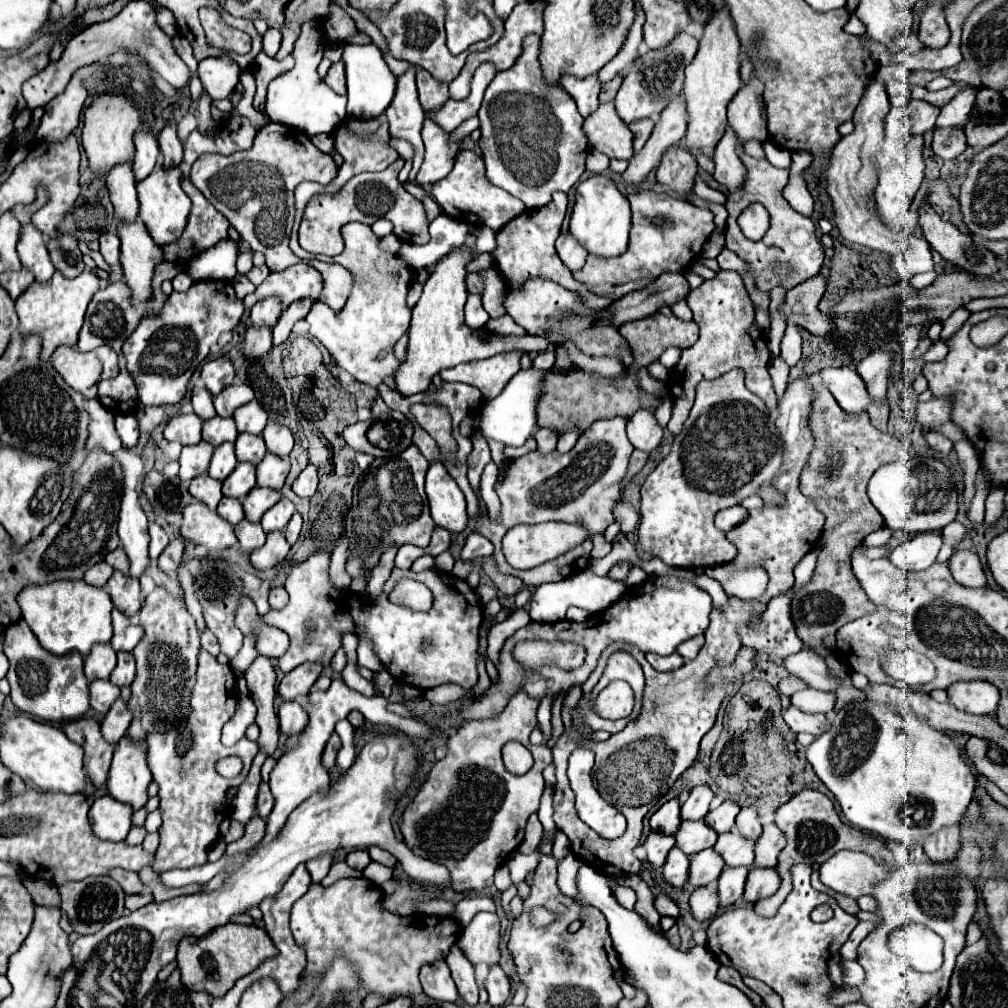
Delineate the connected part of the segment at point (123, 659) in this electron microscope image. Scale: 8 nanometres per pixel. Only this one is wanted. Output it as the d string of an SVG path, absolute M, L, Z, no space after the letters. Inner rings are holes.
M118 652L118 664L110 674L112 684L122 688L126 684L132 684L134 676L136 676L136 660L134 660L132 652Z

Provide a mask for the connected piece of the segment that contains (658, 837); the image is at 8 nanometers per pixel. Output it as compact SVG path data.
M650 832L650 836L644 842L644 848L648 852L648 862L652 864L652 868L660 868L666 862L666 854L674 844L676 844L674 836Z

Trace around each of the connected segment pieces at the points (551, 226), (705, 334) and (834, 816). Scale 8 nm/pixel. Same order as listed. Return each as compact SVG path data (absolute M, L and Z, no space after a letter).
M554 192L552 202L546 204L544 208L526 210L524 214L516 216L514 220L510 220L496 234L496 250L492 252L492 258L496 262L498 272L506 280L506 284L512 286L512 288L520 288L530 278L552 280L552 282L564 286L566 290L576 292L586 306L590 306L590 308L606 308L608 304L614 302L614 298L612 296L592 294L582 282L576 282L572 278L572 272L560 262L560 258L556 254L554 242L556 242L556 238L560 234L560 226L562 226L562 220L566 216L566 206L568 206L568 196L564 192Z
M720 270L712 280L704 280L700 288L690 290L686 304L694 314L694 322L700 328L700 338L694 346L684 348L678 364L672 368L668 378L668 392L674 402L672 418L668 430L678 434L688 412L694 404L694 388L706 378L720 378L732 368L740 368L746 374L746 388L760 396L768 408L776 408L776 394L772 388L772 378L768 374L770 352L766 346L766 336L756 328L754 304L744 290L742 278L732 270Z
M802 790L796 796L792 796L786 804L782 804L776 810L776 824L780 826L780 830L784 830L786 834L786 848L780 852L778 856L778 872L782 878L782 886L776 894L758 900L754 904L756 914L760 916L774 916L776 910L780 908L780 904L786 900L786 896L792 890L792 872L790 868L794 864L820 864L824 860L828 860L832 854L836 854L838 850L860 850L860 852L868 852L870 856L874 856L876 860L882 860L884 864L894 864L894 856L892 852L886 848L886 844L882 840L878 840L876 836L862 832L858 828L852 828L848 824L844 824L838 816L838 812L834 810L834 804L828 796L824 796L822 792L816 790Z

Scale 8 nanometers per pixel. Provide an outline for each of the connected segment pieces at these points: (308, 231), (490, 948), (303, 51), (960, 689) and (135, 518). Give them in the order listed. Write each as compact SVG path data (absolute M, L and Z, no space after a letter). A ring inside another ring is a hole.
M398 158L392 166L374 174L358 174L348 180L336 194L316 194L304 210L298 240L300 246L312 254L336 256L344 249L340 229L348 222L364 222L374 224L376 218L386 218L394 224L394 234L402 242L410 244L426 244L428 242L428 216L424 204L408 194L396 178L396 168L402 168L404 160Z
M480 912L474 920L462 930L458 940L462 952L472 964L484 962L488 966L498 964L500 952L500 918L492 912Z
M316 20L304 22L302 36L296 40L296 46L294 46L296 66L290 72L274 78L268 86L266 114L270 116L272 122L280 122L280 124L304 130L308 136L316 136L322 132L330 134L332 130L336 130L336 124L344 120L346 96L332 92L324 84L324 80L316 74L316 68L322 60L322 52L324 52L324 44L320 44L320 26L316 24Z
M972 680L972 682L956 682L948 688L950 702L968 714L996 714L1000 692L994 684Z
M122 486L122 504L118 518L118 536L130 558L130 576L140 578L148 566L148 530L146 516L138 504L138 494Z

